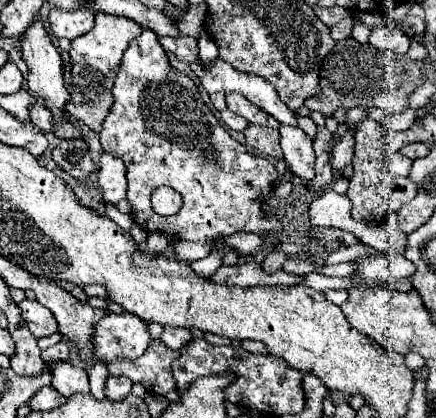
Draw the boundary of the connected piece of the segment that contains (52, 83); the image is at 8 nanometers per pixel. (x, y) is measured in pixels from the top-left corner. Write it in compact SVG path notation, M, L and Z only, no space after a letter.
M37 19L29 25L29 29L25 33L21 33L19 37L21 41L21 57L23 61L27 63L27 69L29 69L29 75L27 75L27 85L31 89L31 93L43 97L49 105L49 109L53 111L55 119L57 119L57 137L59 139L69 139L69 137L83 137L81 129L75 125L75 123L69 123L63 119L63 105L69 101L69 93L63 85L63 71L61 71L61 57L47 33L47 29L43 27L43 21Z

